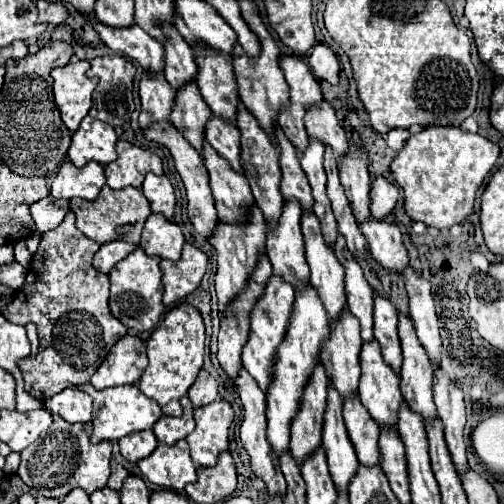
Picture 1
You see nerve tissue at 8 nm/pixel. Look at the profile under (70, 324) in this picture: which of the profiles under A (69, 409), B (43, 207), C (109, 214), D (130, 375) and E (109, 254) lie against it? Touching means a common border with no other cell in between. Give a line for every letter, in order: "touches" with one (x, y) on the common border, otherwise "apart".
A: touches (60, 391)
B: touches (59, 225)
C: touches (81, 231)
D: touches (106, 356)
E: touches (94, 266)

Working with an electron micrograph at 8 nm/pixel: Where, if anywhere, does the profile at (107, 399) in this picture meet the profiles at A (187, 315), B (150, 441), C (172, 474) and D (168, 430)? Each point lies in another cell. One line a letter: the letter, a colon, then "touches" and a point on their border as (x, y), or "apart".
A: touches (151, 398)
B: touches (135, 433)
C: apart
D: touches (156, 420)

